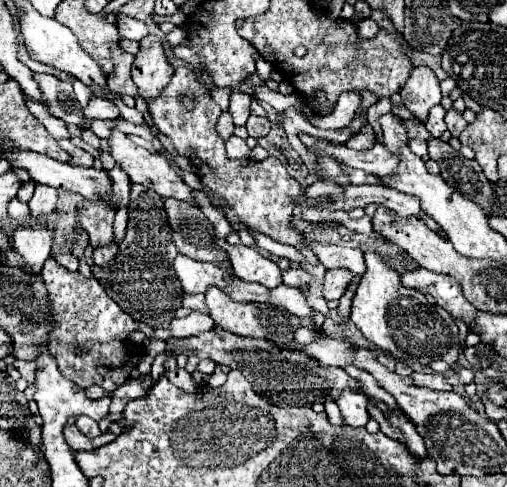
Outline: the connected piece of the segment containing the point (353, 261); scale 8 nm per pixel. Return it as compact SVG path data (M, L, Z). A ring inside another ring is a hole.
M183 64L175 68L175 74L173 74L171 82L167 84L167 88L163 88L163 94L159 94L155 100L151 100L151 104L147 104L147 110L151 114L151 120L157 124L159 132L165 134L173 142L177 154L189 160L189 164L193 166L193 170L195 170L197 178L201 180L201 184L205 188L209 188L209 192L211 192L209 202L223 216L227 214L227 208L229 208L237 214L239 222L243 222L247 228L251 228L255 232L261 232L261 234L269 236L275 242L283 242L283 244L291 244L295 248L311 250L325 268L347 268L355 274L351 286L341 296L339 308L337 308L337 312L343 316L343 322L345 322L349 318L349 306L351 306L351 298L355 294L355 288L357 288L361 276L365 274L363 252L357 250L357 248L347 248L347 246L339 246L339 244L323 244L323 242L311 240L301 230L295 228L293 208L297 206L297 200L299 200L303 190L301 190L299 182L287 174L283 164L275 156L267 156L261 162L227 158L225 142L215 130L217 120L221 116L221 110L209 94L197 90L195 72L187 66L183 66ZM185 90L193 92L195 108L191 108L191 110L187 110L183 106L183 100L181 100L181 94ZM217 198L223 198L227 208L219 206Z

